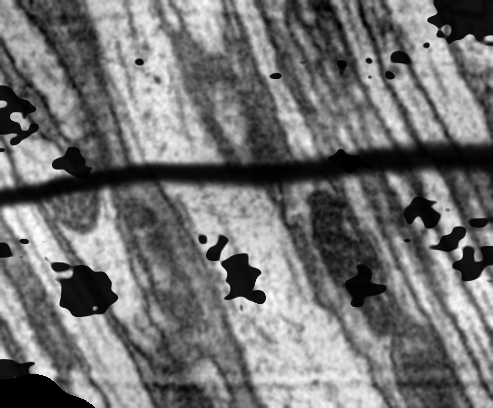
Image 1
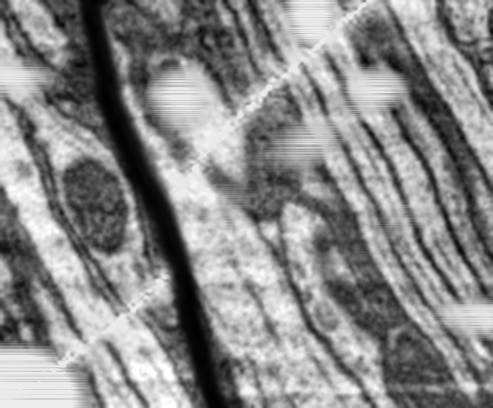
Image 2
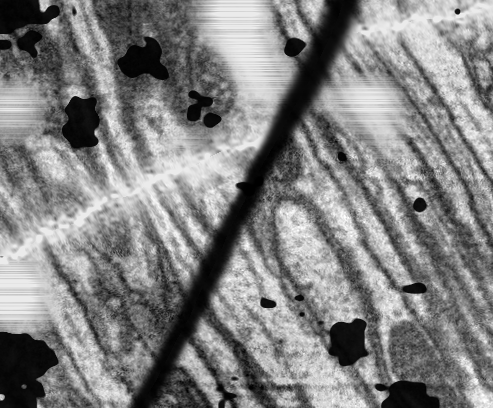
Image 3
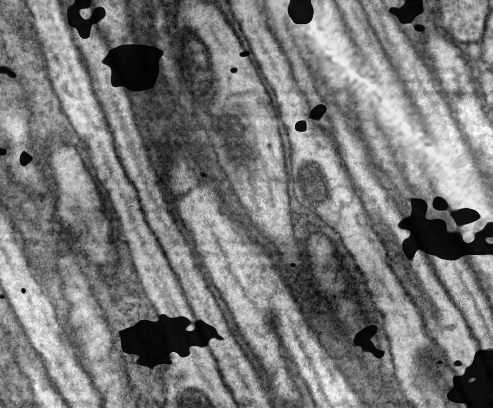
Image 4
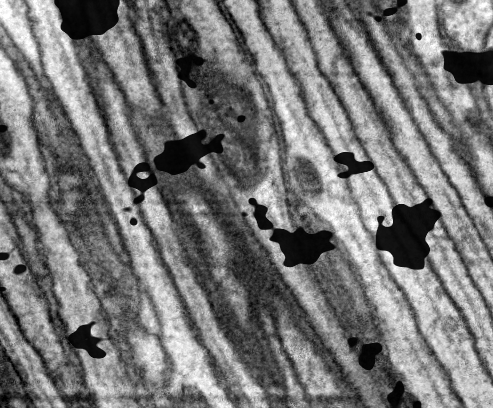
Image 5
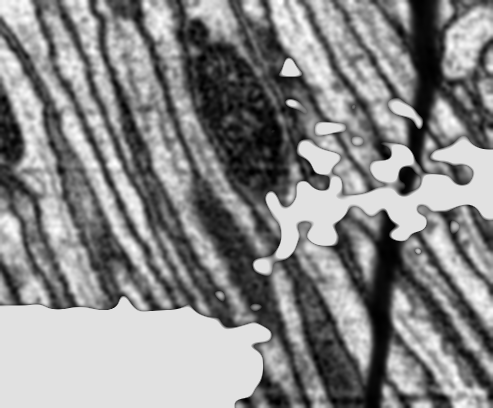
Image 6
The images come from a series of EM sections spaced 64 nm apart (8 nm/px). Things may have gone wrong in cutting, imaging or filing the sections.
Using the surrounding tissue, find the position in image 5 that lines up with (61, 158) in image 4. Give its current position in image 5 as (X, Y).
(55, 152)

